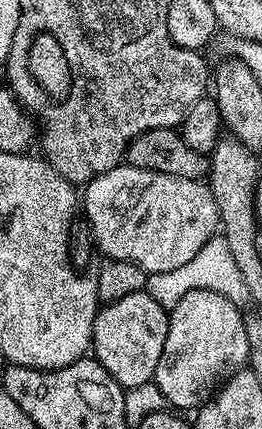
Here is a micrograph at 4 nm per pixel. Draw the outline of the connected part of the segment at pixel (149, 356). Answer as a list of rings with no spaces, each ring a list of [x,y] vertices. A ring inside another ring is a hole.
[[[143,290],[106,303],[96,313],[93,324],[91,345],[95,361],[102,364],[105,372],[109,372],[121,387],[143,386],[146,382],[148,385],[154,379],[165,346],[168,317],[168,307],[157,304],[157,300]]]

